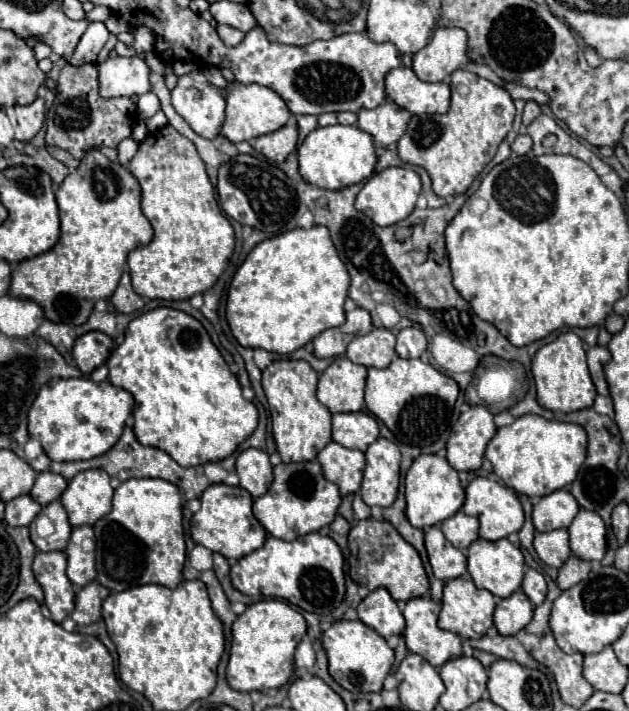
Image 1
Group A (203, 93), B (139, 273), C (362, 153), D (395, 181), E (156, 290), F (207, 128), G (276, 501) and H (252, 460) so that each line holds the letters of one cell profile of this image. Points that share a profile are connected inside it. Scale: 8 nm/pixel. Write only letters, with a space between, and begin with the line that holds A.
A F
B E
C
D
G
H

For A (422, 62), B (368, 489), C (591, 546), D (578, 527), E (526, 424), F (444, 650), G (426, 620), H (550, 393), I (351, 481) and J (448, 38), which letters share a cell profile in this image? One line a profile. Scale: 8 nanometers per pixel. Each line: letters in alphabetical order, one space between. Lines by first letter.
A J
B
C D
E
F G
H
I

